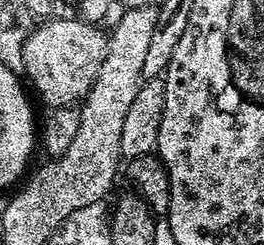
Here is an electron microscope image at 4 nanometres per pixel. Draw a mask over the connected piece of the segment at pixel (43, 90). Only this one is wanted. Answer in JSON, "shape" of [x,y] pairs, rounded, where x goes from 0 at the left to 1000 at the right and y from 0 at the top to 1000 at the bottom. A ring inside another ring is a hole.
{"shape":[[[223,69],[148,90],[117,122],[114,143],[91,167],[83,204],[83,290],[98,322],[114,318],[133,380],[178,420],[178,441],[277,437],[307,424],[326,400],[364,331],[364,298],[379,298],[379,265],[394,249],[402,212],[409,143],[398,122],[383,127],[383,118],[383,106],[326,94],[292,69]]]}

